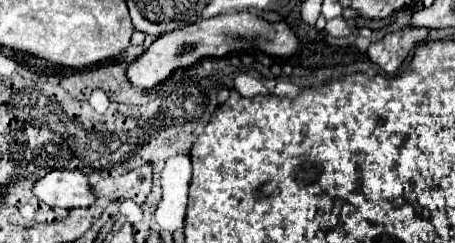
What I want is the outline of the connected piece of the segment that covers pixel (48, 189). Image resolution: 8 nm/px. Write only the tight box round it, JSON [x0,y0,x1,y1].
[32,169,96,209]

